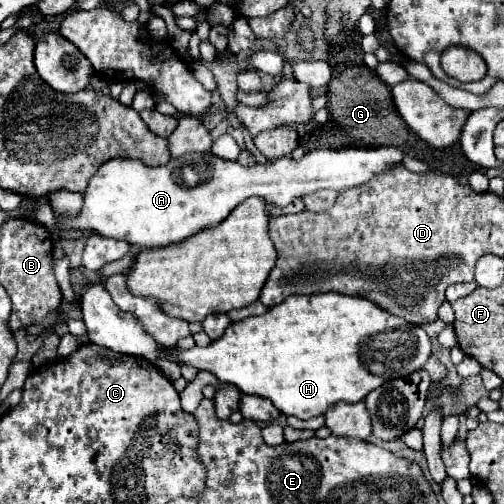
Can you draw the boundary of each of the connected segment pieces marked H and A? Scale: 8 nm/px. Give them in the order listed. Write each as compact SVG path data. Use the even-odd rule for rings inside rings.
M326 292L312 296L288 296L282 304L272 306L262 316L232 322L224 336L214 340L208 348L194 346L188 352L178 352L174 348L174 354L198 370L212 372L220 382L238 386L242 394L256 394L272 400L286 416L308 420L324 414L328 406L336 402L362 402L370 390L382 386L384 382L406 378L408 374L422 370L432 354L432 340L422 326L388 314L366 298Z
M342 148L342 150L312 150L304 154L304 158L278 158L270 160L266 164L256 164L252 168L246 168L238 162L218 158L214 154L186 154L184 158L174 158L166 166L150 168L142 164L140 160L128 160L128 158L114 158L98 168L98 172L90 178L90 184L84 194L84 208L78 218L66 220L62 228L74 228L74 230L94 230L106 238L126 240L128 244L134 244L138 248L162 248L170 244L180 244L186 238L192 238L194 234L208 230L222 222L244 198L260 196L266 206L284 208L296 198L304 198L310 192L316 192L318 188L332 188L332 190L344 190L352 188L356 184L362 184L370 180L374 174L384 172L392 168L394 164L402 162L402 152L398 148ZM186 168L196 170L196 184L190 184L186 178Z

